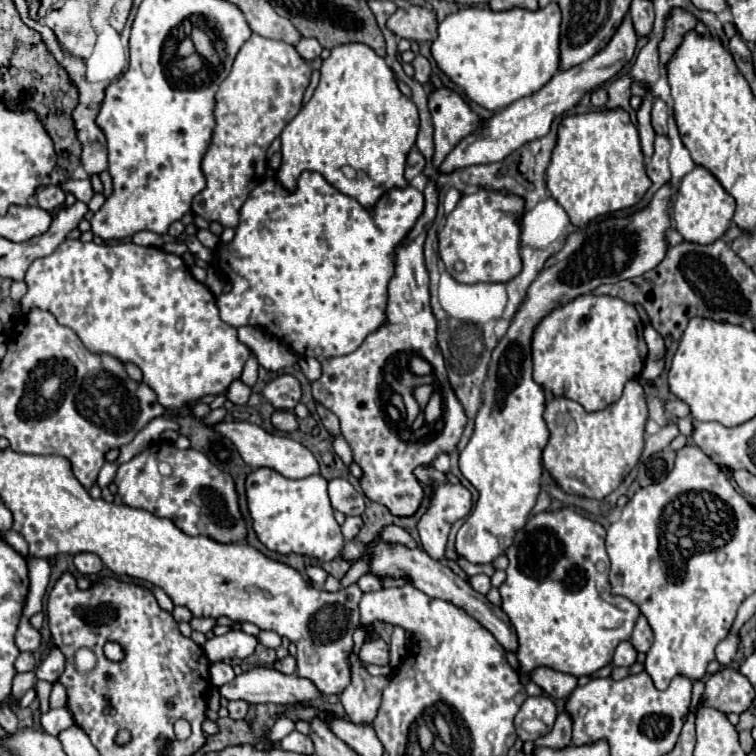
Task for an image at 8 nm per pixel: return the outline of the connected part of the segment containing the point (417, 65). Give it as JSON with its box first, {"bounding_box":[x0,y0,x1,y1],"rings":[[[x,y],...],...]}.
{"bounding_box":[411,54,431,84],"rings":[[[421,54],[415,56],[415,60],[411,62],[411,66],[415,68],[415,80],[419,84],[427,84],[429,82],[429,74],[431,74],[431,64],[427,58],[423,58]]]}

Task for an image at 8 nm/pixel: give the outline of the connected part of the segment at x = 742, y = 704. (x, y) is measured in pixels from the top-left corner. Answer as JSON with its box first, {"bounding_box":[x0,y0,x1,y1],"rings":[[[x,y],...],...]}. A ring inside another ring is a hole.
{"bounding_box":[701,668,755,714],"rings":[[[721,668],[715,672],[705,686],[701,696],[701,706],[711,706],[727,714],[743,714],[753,706],[755,688],[753,684],[735,668]]]}

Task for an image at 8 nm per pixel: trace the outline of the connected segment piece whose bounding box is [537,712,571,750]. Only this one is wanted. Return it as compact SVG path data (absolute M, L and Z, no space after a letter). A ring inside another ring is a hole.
M563 712L557 716L557 722L553 726L553 730L537 740L541 746L553 748L553 750L561 750L567 748L571 744L571 718Z

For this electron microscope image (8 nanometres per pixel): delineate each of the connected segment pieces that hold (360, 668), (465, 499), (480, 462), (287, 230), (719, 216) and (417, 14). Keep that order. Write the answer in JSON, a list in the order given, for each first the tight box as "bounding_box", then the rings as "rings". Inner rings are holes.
[{"bounding_box":[341,652,389,724],"rings":[[[355,652],[349,654],[349,668],[351,668],[351,684],[343,690],[341,704],[351,722],[371,724],[379,710],[381,692],[387,686],[389,678],[371,676],[367,668],[359,662],[359,656]]]},{"bounding_box":[417,484,471,560],"rings":[[[431,484],[431,500],[417,522],[423,550],[439,560],[443,556],[453,522],[467,516],[471,510],[471,492],[461,484]]]},{"bounding_box":[455,186,671,564],"rings":[[[663,186],[653,196],[651,204],[627,218],[605,216],[589,222],[583,230],[573,232],[563,250],[551,256],[531,284],[525,302],[517,310],[507,334],[499,340],[491,354],[489,374],[483,384],[483,406],[477,412],[475,428],[469,444],[459,452],[459,468],[475,486],[479,498],[457,532],[455,550],[473,564],[489,564],[511,546],[515,532],[523,530],[537,494],[541,490],[541,452],[549,440],[549,430],[543,420],[545,394],[531,378],[531,334],[539,320],[553,308],[595,290],[601,284],[615,284],[633,276],[641,276],[655,268],[667,248],[665,230],[671,226],[667,202],[671,186]]]},{"bounding_box":[217,172,425,362],"rings":[[[303,172],[299,176],[297,190],[291,192],[291,194],[275,178],[263,180],[259,186],[253,188],[253,192],[249,194],[249,198],[245,200],[245,204],[241,208],[241,220],[239,220],[239,226],[237,226],[237,232],[235,232],[235,238],[233,238],[233,248],[231,248],[231,242],[229,242],[229,244],[225,244],[219,250],[217,268],[231,282],[231,290],[225,292],[225,294],[221,294],[217,298],[221,320],[227,322],[227,324],[231,324],[231,326],[235,326],[235,328],[239,328],[239,326],[261,326],[265,332],[269,332],[271,336],[279,338],[283,344],[291,346],[297,356],[303,356],[303,358],[311,356],[311,358],[315,358],[319,362],[327,360],[327,358],[333,358],[333,356],[343,356],[343,354],[349,354],[349,352],[357,350],[359,344],[365,340],[365,336],[371,334],[373,330],[377,330],[385,322],[387,284],[389,284],[389,280],[393,276],[395,246],[407,236],[407,232],[417,222],[417,218],[423,214],[423,206],[425,206],[423,194],[417,188],[413,188],[413,186],[407,186],[403,190],[401,188],[393,188],[393,190],[387,192],[387,198],[383,198],[375,208],[365,210],[355,198],[345,196],[339,190],[335,190],[319,172]]]},{"bounding_box":[673,166,735,244],"rings":[[[695,166],[683,180],[679,188],[679,196],[673,204],[673,218],[677,232],[687,242],[699,242],[699,244],[711,244],[717,238],[721,238],[729,224],[731,216],[735,212],[735,200],[723,190],[723,186],[717,182],[717,178],[705,170],[703,166]]]},{"bounding_box":[387,6,437,42],"rings":[[[409,6],[409,8],[399,8],[389,20],[387,28],[405,40],[415,40],[415,42],[425,42],[425,40],[435,40],[437,38],[437,18],[435,12],[429,12],[427,8],[421,6]]]}]

